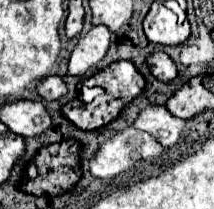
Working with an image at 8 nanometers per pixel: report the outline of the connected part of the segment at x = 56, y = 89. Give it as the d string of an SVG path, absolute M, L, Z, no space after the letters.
M48 76L38 84L38 94L44 100L60 100L66 92L68 92L68 86L60 76Z

